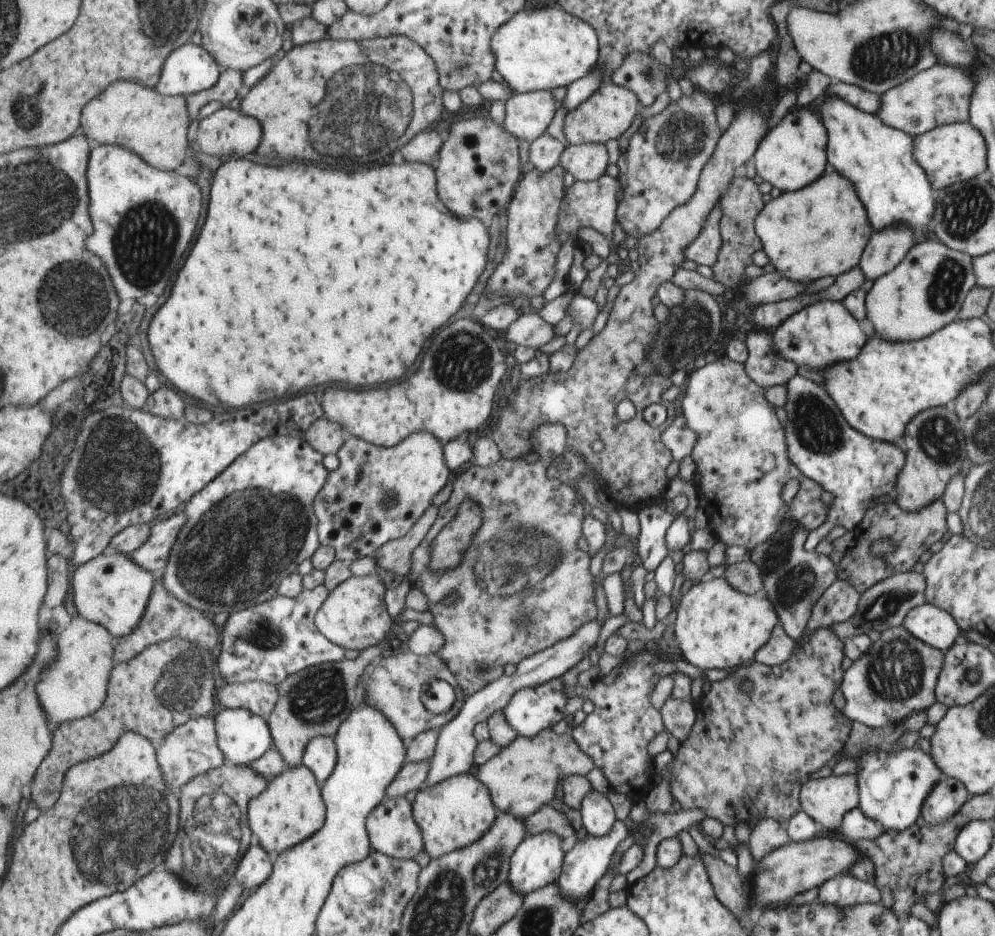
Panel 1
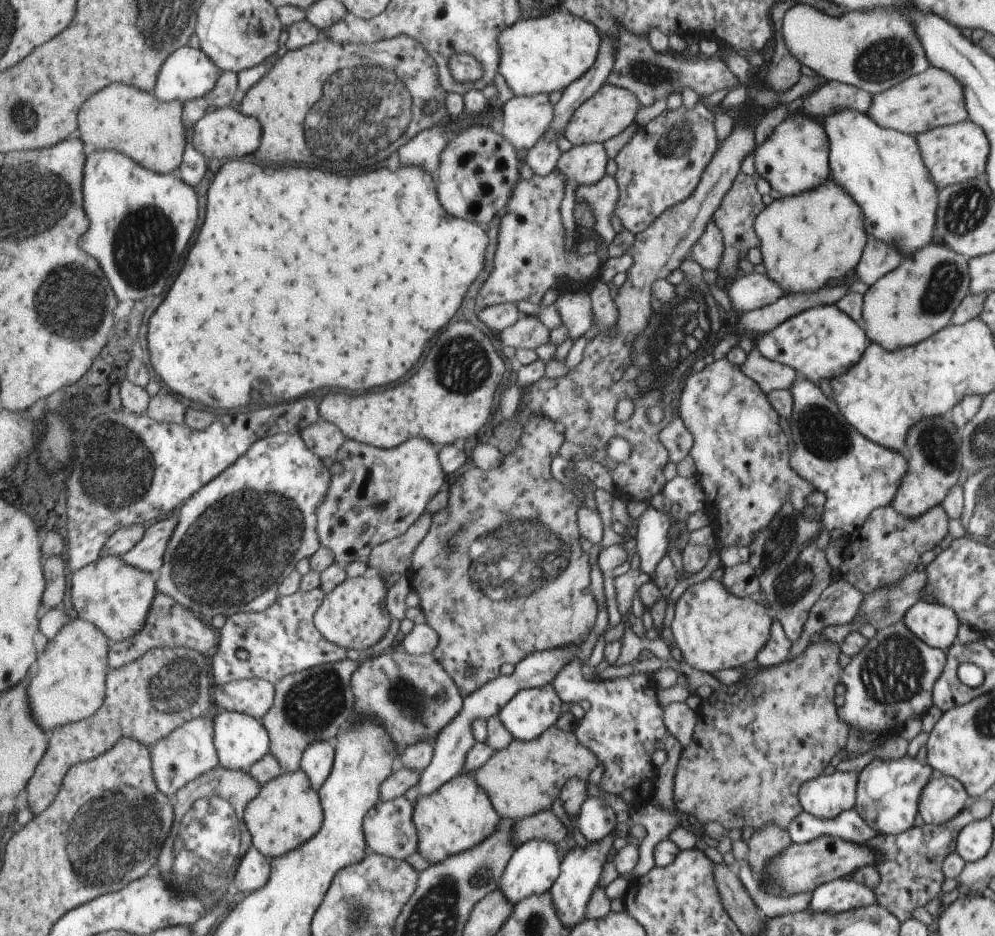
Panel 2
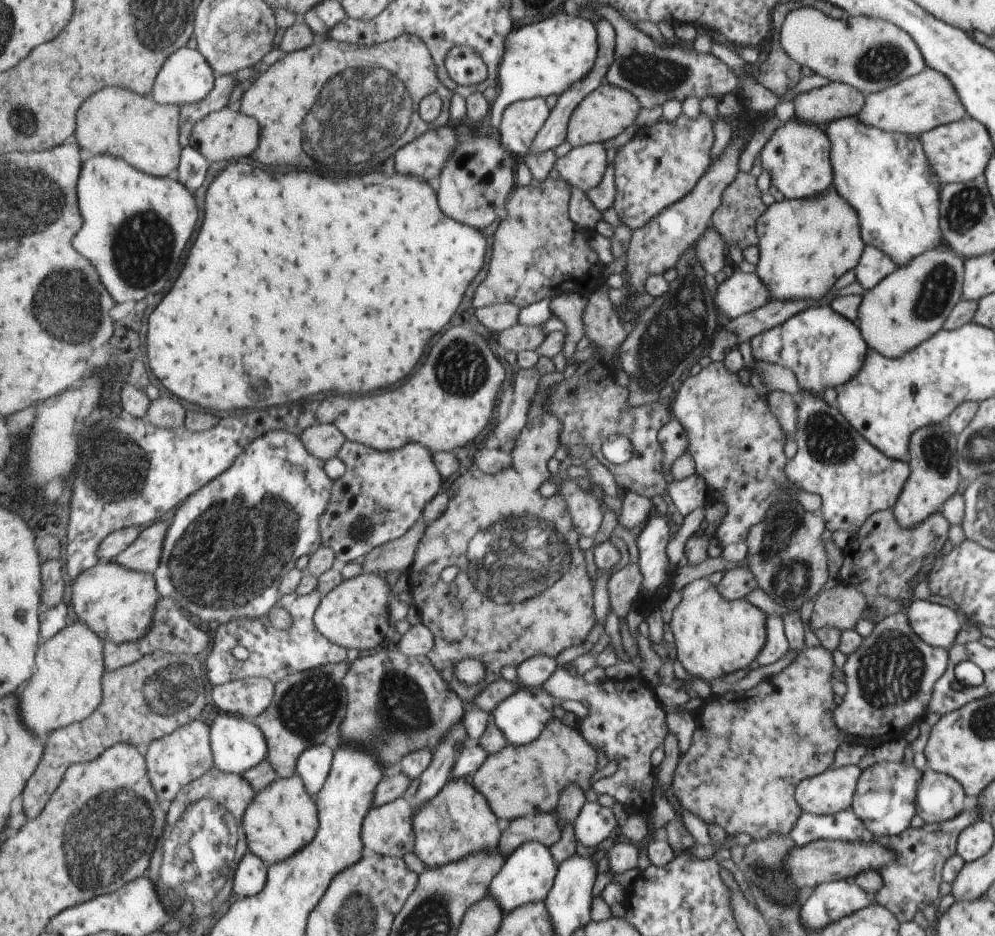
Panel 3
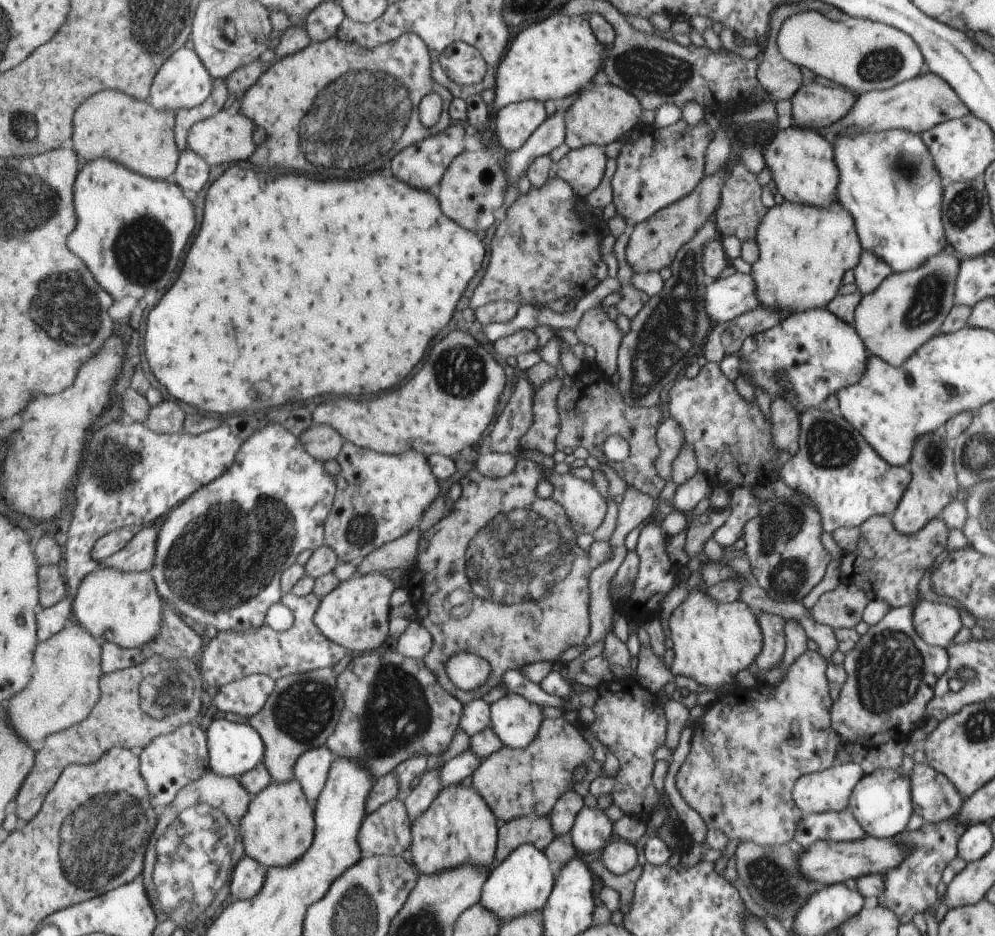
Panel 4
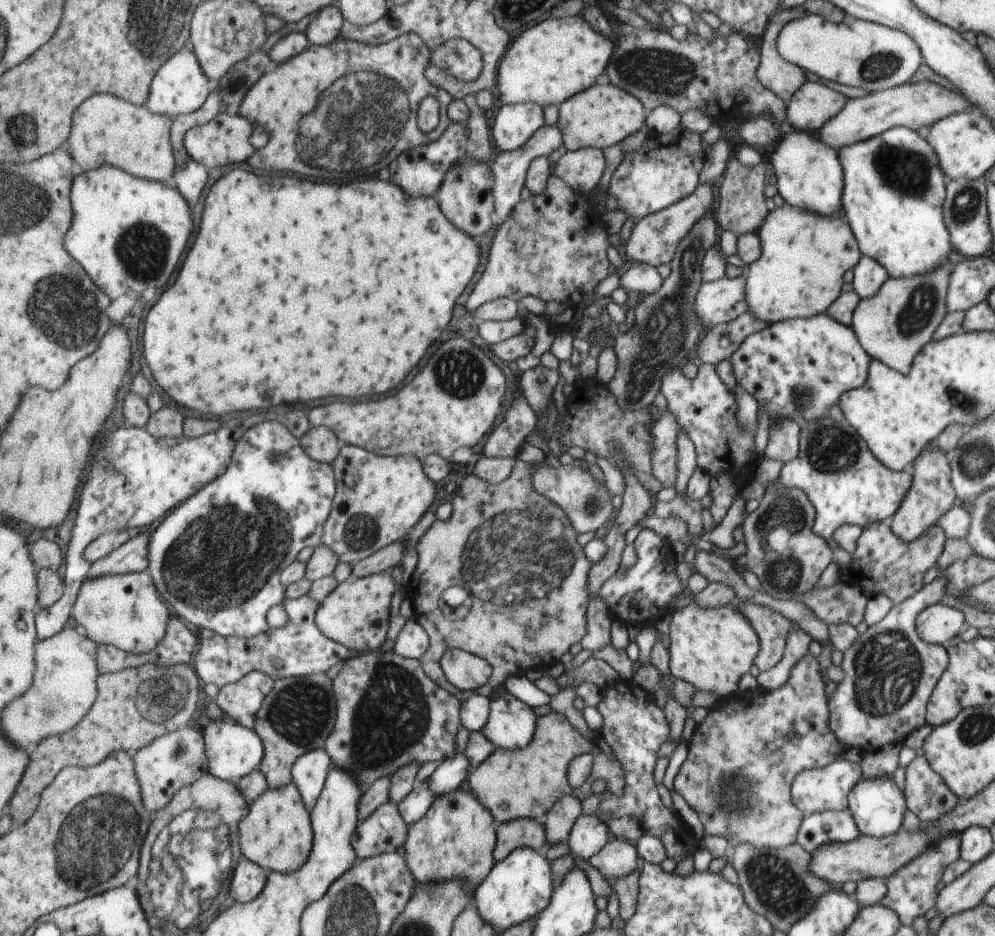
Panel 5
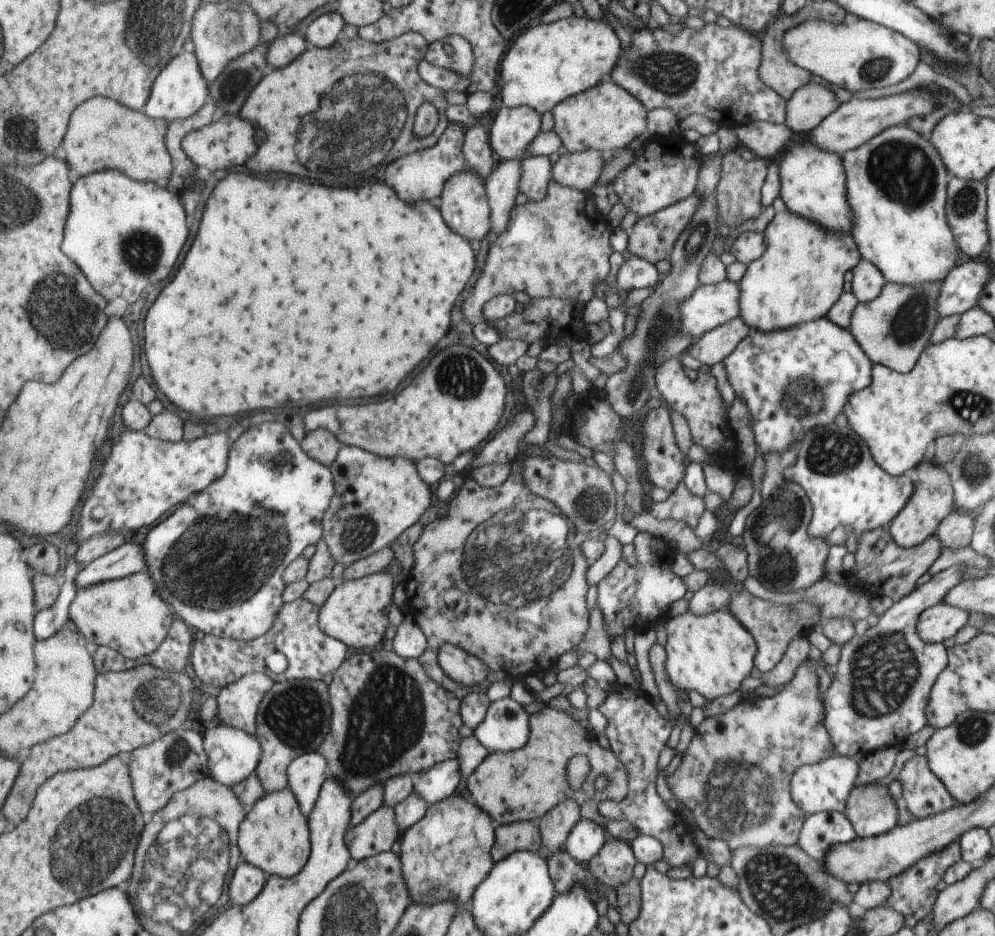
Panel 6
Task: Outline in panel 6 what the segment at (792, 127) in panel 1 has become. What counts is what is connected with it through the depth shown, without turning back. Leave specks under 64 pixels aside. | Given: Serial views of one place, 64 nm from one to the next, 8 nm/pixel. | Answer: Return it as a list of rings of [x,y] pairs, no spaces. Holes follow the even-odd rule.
[[[799,137],[795,138],[775,161],[778,163],[780,175],[779,195],[785,202],[787,210],[818,222],[818,226],[826,228],[826,232],[852,233],[854,212],[846,202],[848,200],[846,173],[840,155],[818,148],[804,137]]]

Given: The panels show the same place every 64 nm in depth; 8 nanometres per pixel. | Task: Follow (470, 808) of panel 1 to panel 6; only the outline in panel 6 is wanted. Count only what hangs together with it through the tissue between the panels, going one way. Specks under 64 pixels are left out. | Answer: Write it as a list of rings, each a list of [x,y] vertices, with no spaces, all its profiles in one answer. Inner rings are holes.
[[[454,793],[429,805],[426,814],[401,835],[405,880],[416,904],[456,902],[461,910],[469,908],[473,895],[490,871],[497,866],[493,848],[497,843],[498,821],[476,802]]]

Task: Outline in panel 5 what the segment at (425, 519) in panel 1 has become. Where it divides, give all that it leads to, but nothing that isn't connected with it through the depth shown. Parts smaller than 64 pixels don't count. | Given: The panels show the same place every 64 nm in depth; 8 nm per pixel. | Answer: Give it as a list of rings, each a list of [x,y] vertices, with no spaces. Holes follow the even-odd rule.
[[[398,540],[396,543],[388,544],[380,551],[374,552],[357,564],[353,565],[353,578],[362,578],[384,571],[390,571],[398,563],[402,563],[404,556],[404,540]]]

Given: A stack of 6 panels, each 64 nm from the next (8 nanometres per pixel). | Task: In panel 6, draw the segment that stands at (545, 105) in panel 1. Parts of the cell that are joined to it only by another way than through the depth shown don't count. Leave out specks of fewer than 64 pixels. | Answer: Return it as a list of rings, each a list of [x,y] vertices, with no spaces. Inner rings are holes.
[[[530,106],[502,107],[489,133],[497,160],[522,158],[526,146],[541,131],[541,115]]]

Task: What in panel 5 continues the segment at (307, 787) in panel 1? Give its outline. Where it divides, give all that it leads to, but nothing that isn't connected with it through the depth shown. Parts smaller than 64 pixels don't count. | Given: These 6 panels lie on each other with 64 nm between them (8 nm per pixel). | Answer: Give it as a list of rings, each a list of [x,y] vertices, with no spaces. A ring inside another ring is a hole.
[[[293,782],[284,788],[270,788],[265,795],[251,805],[251,811],[241,824],[241,842],[245,856],[260,864],[269,872],[298,872],[310,860],[315,846],[313,812],[305,802],[298,784]]]

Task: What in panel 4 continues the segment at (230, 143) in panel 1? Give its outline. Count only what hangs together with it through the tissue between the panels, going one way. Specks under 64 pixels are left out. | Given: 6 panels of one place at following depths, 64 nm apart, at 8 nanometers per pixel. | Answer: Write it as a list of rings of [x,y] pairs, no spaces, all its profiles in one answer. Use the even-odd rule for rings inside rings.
[[[227,110],[220,111],[214,118],[209,118],[199,122],[190,131],[189,148],[192,148],[202,155],[202,158],[213,168],[224,164],[230,165],[231,162],[242,162],[251,160],[253,154],[259,149],[254,142],[254,132],[258,127],[257,121],[239,111],[237,114],[230,114]]]

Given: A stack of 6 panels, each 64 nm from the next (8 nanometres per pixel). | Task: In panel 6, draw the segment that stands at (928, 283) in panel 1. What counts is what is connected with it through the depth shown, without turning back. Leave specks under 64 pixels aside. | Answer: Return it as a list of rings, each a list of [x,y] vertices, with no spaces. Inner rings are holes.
[[[885,282],[884,290],[877,299],[858,303],[852,313],[849,330],[874,366],[882,364],[899,373],[913,370],[917,360],[930,344],[934,327],[941,318],[941,314],[938,313],[941,288],[942,282],[920,286]]]

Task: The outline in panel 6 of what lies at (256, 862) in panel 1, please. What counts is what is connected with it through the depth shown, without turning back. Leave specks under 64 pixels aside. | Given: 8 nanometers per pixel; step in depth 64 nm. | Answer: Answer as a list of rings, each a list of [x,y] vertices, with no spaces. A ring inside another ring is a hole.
[[[244,861],[235,870],[229,894],[231,904],[246,906],[254,902],[266,888],[270,874],[252,862]]]

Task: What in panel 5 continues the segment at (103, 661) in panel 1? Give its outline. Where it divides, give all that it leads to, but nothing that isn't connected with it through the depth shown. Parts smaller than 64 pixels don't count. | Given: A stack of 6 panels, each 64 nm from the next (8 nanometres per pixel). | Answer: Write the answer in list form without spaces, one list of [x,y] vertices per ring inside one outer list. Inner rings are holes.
[[[66,627],[52,638],[38,643],[38,672],[34,686],[2,712],[2,732],[20,748],[33,751],[46,739],[74,731],[93,711],[101,695],[98,662],[101,645],[81,627]]]

